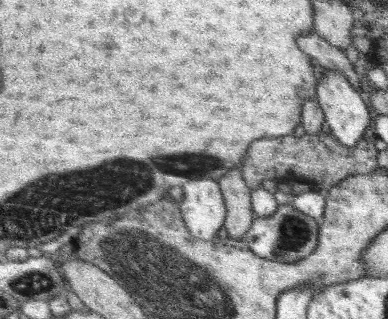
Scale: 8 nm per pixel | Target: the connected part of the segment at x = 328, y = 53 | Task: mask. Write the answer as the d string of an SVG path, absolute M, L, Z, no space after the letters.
M312 31L309 35L299 37L297 43L299 43L299 47L303 47L305 53L311 53L311 57L314 57L316 63L321 67L324 67L328 71L341 73L343 77L349 79L355 86L355 89L366 91L366 81L355 72L355 68L349 62L344 50L331 45L330 42L325 41L315 31Z

